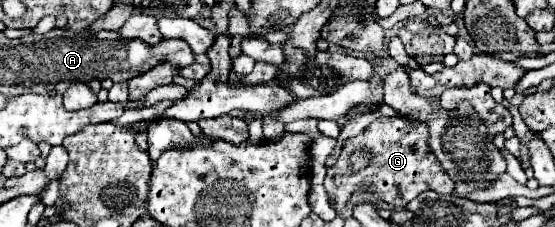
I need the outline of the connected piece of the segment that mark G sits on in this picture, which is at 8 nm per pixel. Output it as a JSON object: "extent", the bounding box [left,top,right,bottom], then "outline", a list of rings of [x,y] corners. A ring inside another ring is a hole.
{"extent":[324,118,446,210],"outline":[[[380,118],[372,122],[358,136],[348,138],[340,150],[340,156],[334,166],[328,168],[324,188],[330,196],[330,204],[340,210],[344,208],[352,196],[360,192],[374,192],[378,200],[388,202],[396,208],[404,208],[412,198],[416,198],[424,190],[434,190],[438,194],[446,194],[446,172],[442,170],[436,156],[432,156],[426,142],[428,130],[406,118]],[[354,152],[368,152],[368,166],[356,174],[348,174],[348,156]]]}

